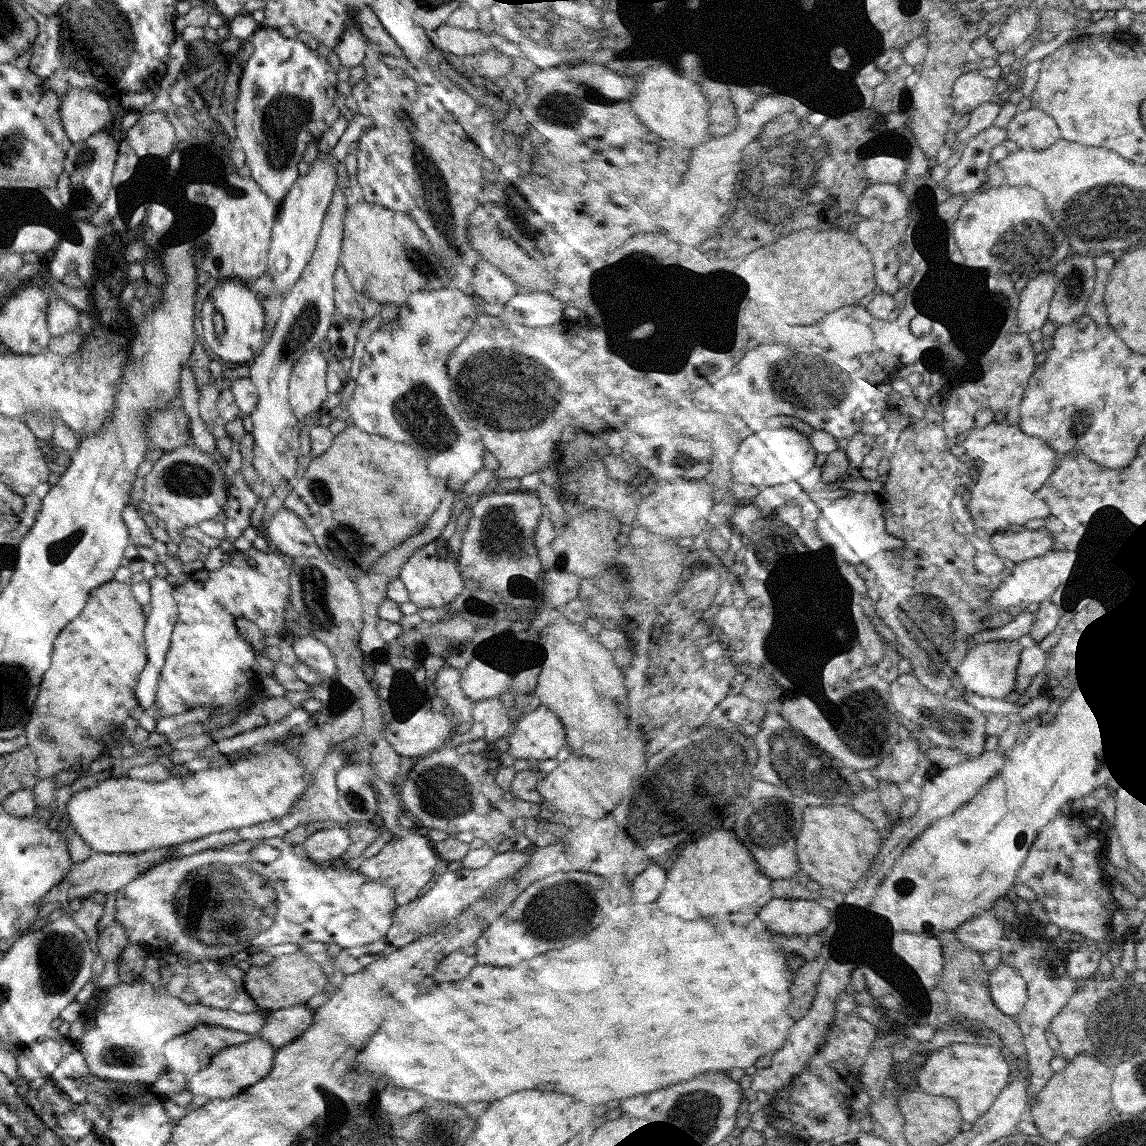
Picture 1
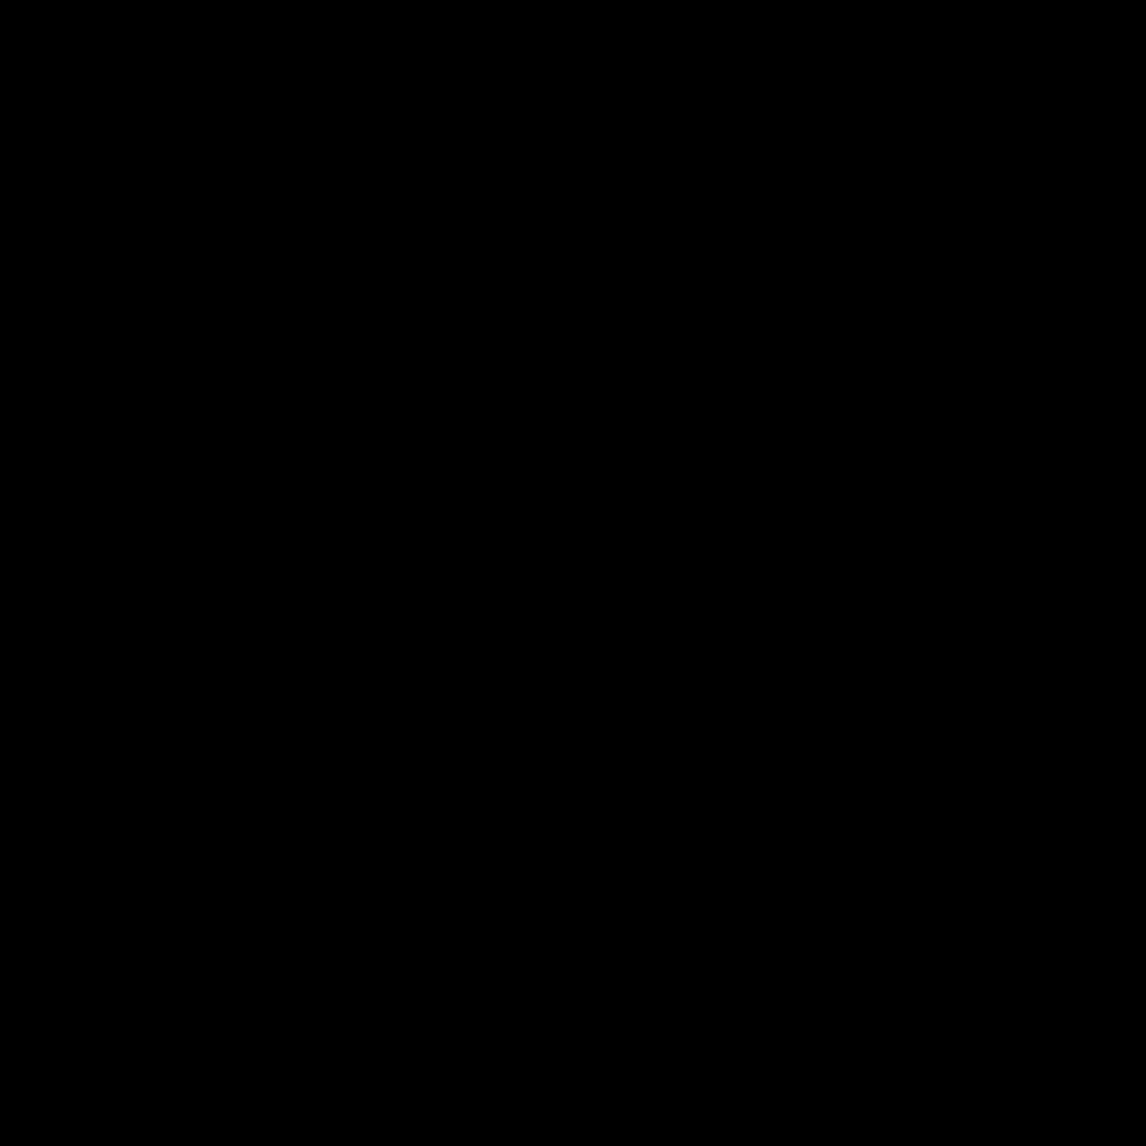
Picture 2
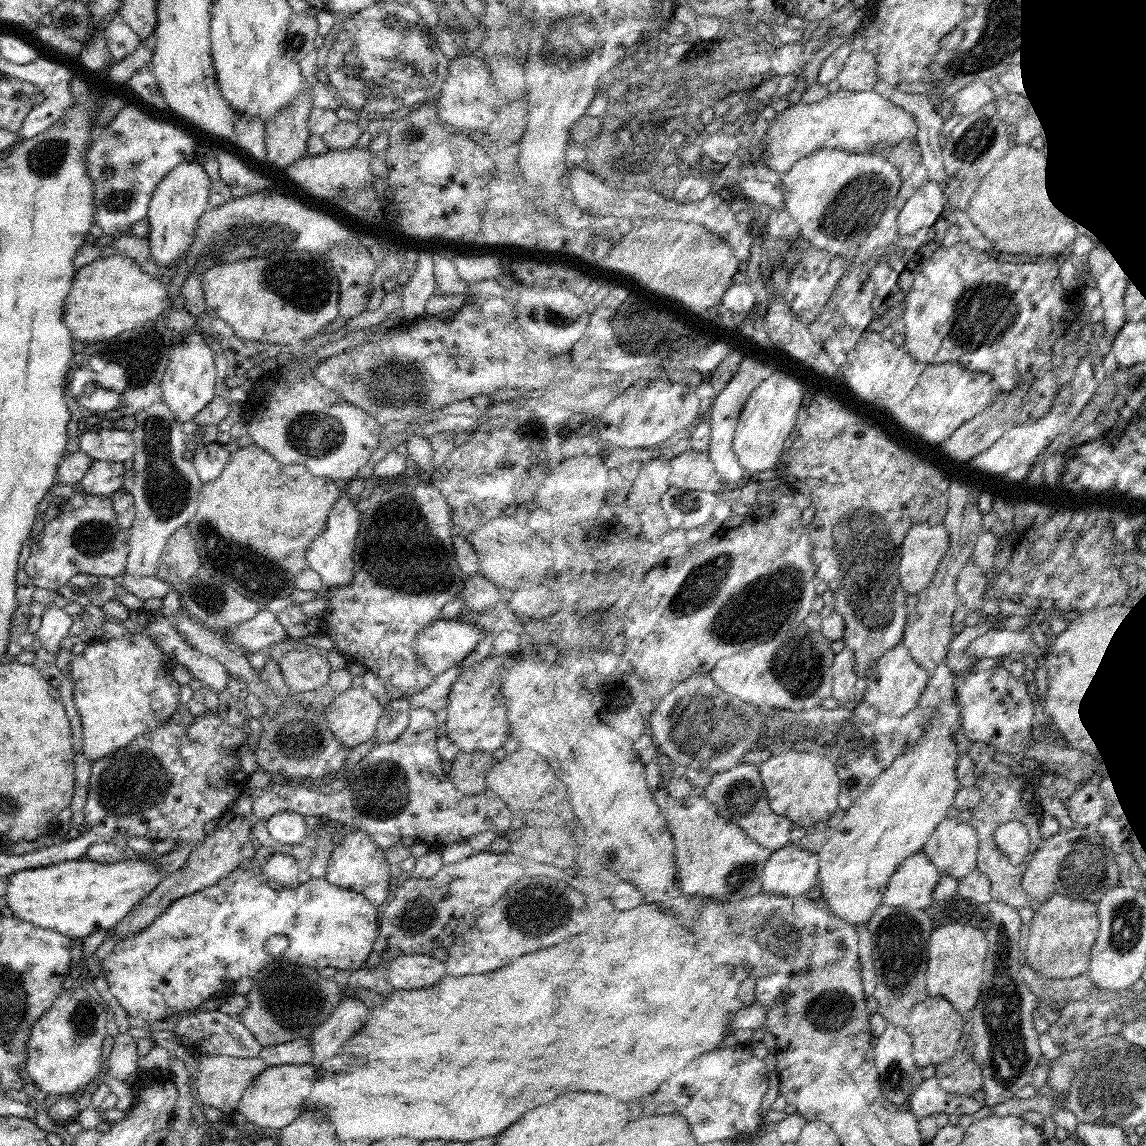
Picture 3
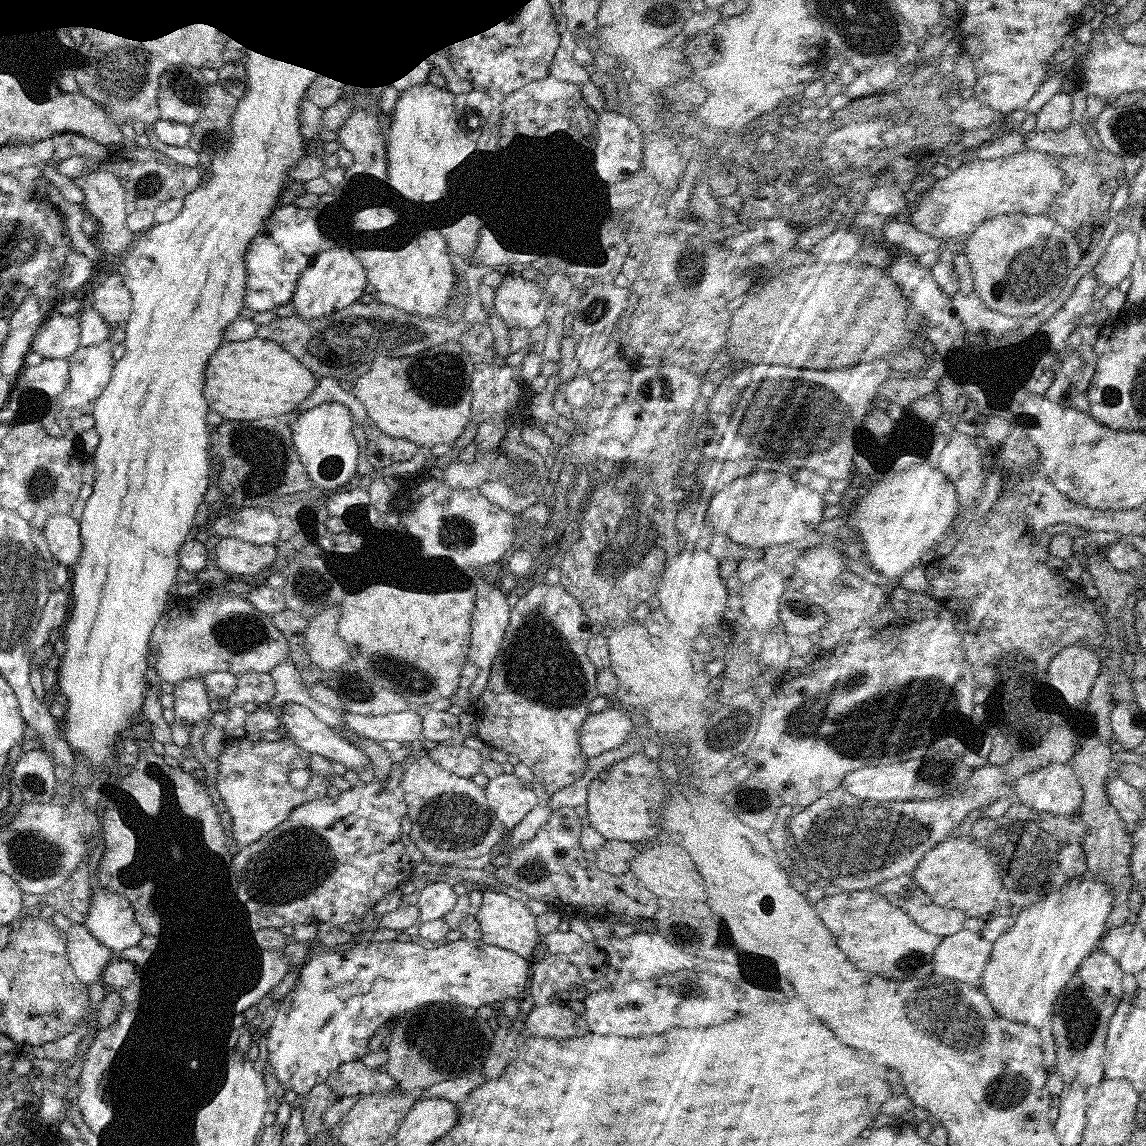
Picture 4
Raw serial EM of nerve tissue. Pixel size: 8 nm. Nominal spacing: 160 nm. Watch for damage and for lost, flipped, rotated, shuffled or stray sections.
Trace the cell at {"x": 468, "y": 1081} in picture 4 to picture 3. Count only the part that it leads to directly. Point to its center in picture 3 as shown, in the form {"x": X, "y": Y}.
{"x": 294, "y": 1053}

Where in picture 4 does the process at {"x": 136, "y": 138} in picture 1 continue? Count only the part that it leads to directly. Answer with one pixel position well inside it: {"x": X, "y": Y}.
{"x": 111, "y": 299}

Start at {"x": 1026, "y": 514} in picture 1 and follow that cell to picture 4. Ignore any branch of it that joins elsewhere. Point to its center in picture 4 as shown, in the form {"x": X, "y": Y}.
{"x": 1091, "y": 464}

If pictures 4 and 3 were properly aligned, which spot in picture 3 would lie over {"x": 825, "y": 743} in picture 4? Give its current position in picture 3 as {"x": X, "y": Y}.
{"x": 689, "y": 631}

